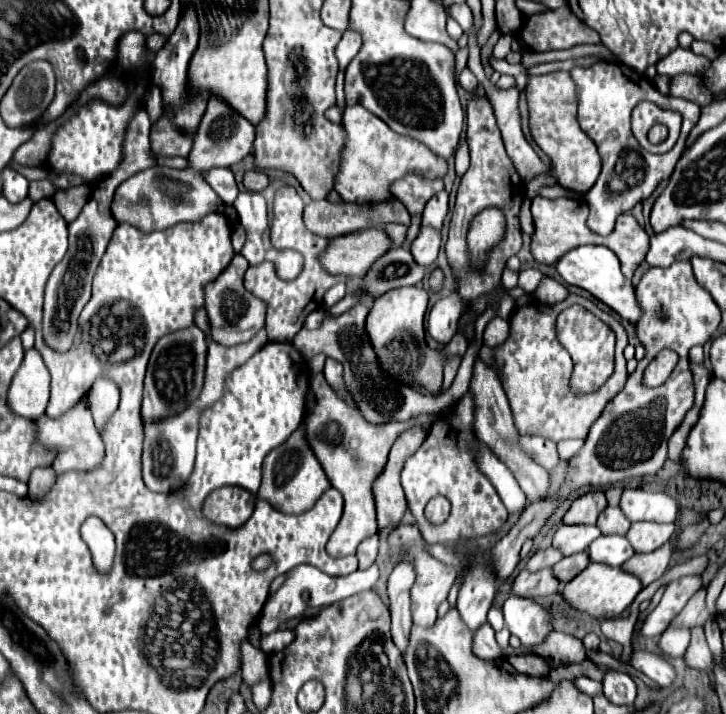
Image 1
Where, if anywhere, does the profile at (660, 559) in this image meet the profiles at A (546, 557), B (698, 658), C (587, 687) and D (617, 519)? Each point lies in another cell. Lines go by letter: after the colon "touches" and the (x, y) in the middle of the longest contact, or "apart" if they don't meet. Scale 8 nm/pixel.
A: apart
B: apart
C: apart
D: apart

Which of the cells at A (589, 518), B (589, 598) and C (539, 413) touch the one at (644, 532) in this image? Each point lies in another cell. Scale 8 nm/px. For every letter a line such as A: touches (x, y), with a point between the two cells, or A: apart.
A: apart
B: apart
C: apart

